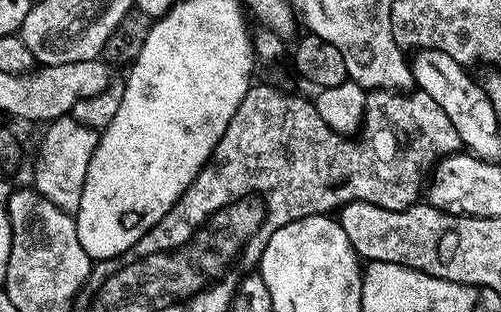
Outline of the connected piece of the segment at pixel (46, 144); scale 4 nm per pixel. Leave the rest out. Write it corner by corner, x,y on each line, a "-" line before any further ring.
65,116
49,122
45,130
48,131
40,142
40,178
44,181
43,193
54,205
74,214
81,206
86,169
94,156
94,148
100,143
100,134
74,116

